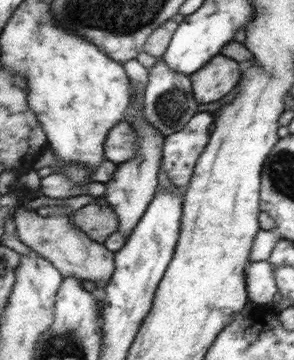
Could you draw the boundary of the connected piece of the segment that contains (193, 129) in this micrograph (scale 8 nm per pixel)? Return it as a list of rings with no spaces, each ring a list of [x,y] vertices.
[[[198,112],[180,131],[165,136],[161,163],[168,179],[176,187],[186,189],[189,185],[196,160],[210,139],[208,128],[214,121],[214,114]]]

